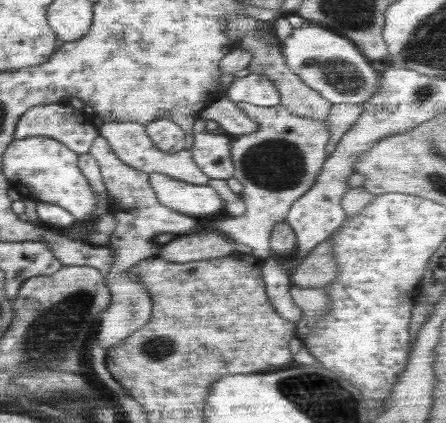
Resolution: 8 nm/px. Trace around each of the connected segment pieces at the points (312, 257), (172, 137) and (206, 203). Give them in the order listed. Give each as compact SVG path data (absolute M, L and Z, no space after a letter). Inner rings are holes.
M331 239L314 246L312 252L292 273L292 284L299 288L318 288L334 282L338 269L334 255Z
M160 118L145 125L154 146L166 154L185 152L185 132L172 120Z
M153 172L150 186L157 200L176 212L194 217L224 212L220 195L209 185L193 185L168 175Z

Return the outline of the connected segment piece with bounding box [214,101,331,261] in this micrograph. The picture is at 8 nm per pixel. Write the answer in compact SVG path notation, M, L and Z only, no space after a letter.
M236 101L236 105L258 124L258 131L235 135L230 143L233 177L243 186L240 196L246 204L246 213L242 217L218 220L214 230L245 244L254 257L270 261L269 242L274 224L286 222L291 206L314 186L325 163L331 135L329 124L324 120L294 116L281 104L263 107Z

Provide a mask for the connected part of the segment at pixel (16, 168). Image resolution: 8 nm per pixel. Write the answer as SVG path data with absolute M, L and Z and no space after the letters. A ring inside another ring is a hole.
M28 136L13 139L2 157L3 173L9 188L22 198L35 203L56 204L68 210L77 222L90 221L95 208L96 192L90 188L86 176L78 168L78 154L59 140L49 136Z

